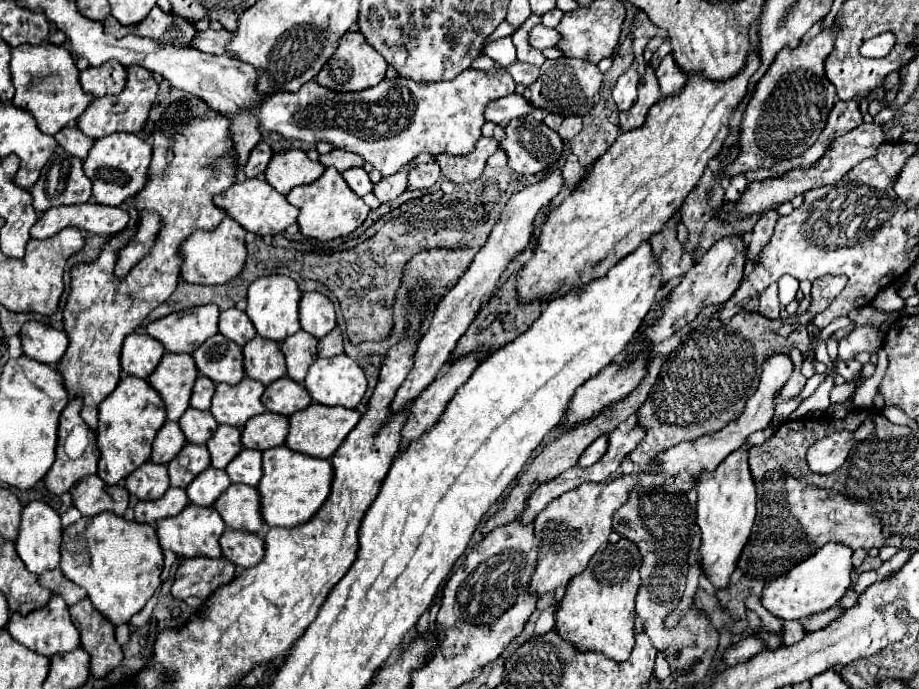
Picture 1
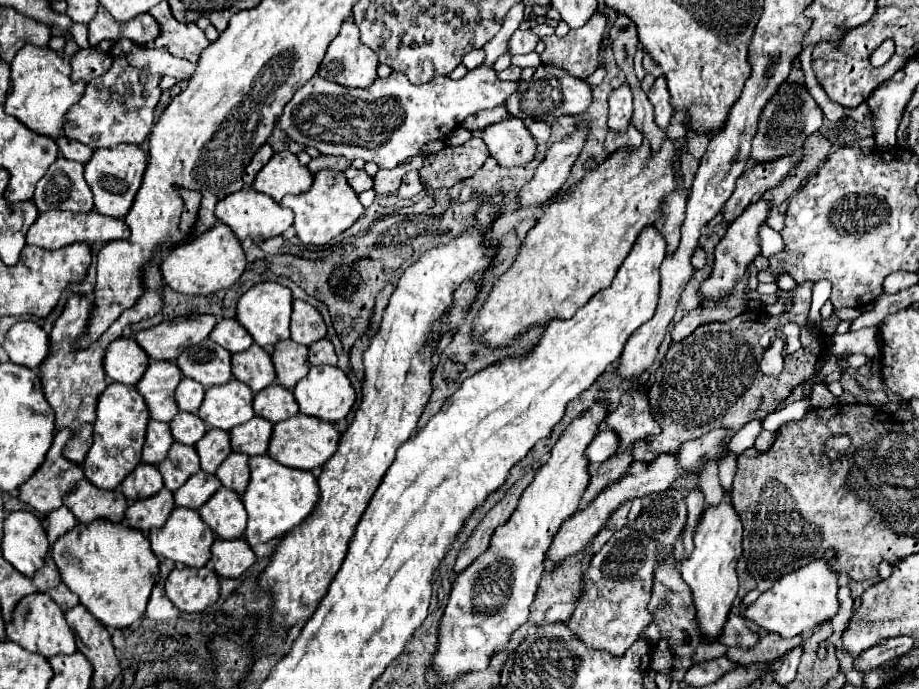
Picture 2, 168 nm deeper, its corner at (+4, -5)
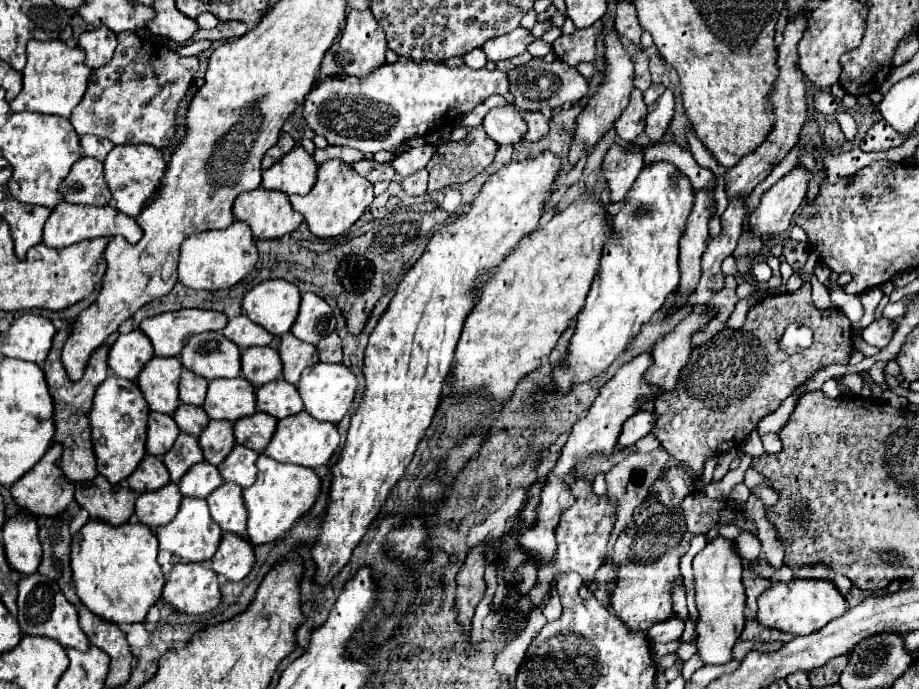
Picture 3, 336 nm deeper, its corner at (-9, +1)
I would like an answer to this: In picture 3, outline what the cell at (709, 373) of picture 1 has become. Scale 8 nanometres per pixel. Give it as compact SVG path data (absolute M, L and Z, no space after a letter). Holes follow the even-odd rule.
M810 285L796 293L768 295L748 311L740 331L726 327L706 345L694 347L674 389L660 393L654 401L658 421L652 433L668 455L702 475L708 457L740 447L756 423L774 413L800 383L826 365L846 365L850 355L852 327L848 317L840 309L816 309L810 299ZM786 323L802 323L812 329L814 341L806 351L794 355L780 351L778 341Z

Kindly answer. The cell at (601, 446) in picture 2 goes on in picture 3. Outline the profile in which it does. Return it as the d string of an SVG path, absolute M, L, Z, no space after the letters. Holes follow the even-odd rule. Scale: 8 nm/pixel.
M638 411L634 413L624 425L622 425L622 433L618 437L618 445L622 449L628 449L632 447L640 437L648 435L652 429L654 429L654 421L656 421L656 415L652 411Z

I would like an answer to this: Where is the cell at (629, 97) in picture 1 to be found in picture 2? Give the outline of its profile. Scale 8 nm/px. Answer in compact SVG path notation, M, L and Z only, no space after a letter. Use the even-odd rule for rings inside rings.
M629 85L617 87L609 95L609 127L615 131L625 131L633 113L633 103L631 103L631 91Z

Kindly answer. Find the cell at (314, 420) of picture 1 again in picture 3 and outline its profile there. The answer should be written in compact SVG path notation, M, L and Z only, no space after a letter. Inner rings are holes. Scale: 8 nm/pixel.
M302 411L298 415L284 417L278 421L276 431L272 435L272 441L268 441L262 455L268 455L280 463L294 463L294 465L314 469L314 467L326 465L330 461L330 457L334 455L334 451L338 449L338 445L340 445L340 435L336 431L336 425L322 423Z

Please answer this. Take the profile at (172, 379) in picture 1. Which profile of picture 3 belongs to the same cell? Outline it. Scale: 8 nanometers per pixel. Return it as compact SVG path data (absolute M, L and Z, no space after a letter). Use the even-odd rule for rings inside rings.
M152 357L138 375L138 387L152 411L172 415L178 403L178 381L182 373L178 357Z

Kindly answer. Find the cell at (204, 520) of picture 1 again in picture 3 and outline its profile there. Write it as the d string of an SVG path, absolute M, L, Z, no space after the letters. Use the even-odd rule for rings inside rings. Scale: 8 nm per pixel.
M184 497L176 517L168 525L162 525L162 527L156 529L156 537L160 541L160 549L166 549L172 555L180 557L182 561L192 561L192 563L208 561L216 553L216 549L218 549L220 535L222 535L222 531L212 521L212 517L208 513L206 499L194 499L194 497L192 499Z

